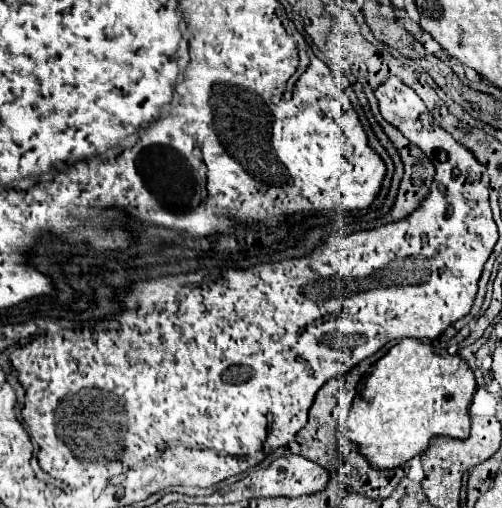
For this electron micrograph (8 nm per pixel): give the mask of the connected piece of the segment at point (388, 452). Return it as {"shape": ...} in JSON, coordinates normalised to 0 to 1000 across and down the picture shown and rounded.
{"shape":[[[795,667],[771,691],[767,703],[743,715],[735,742],[727,746],[719,770],[703,785],[683,860],[695,872],[711,876],[711,888],[751,927],[803,919],[823,900],[843,896],[855,884],[855,868],[863,860],[898,860],[898,864],[934,860],[938,852],[934,793],[946,766],[950,758],[942,730],[934,726],[930,711],[922,711],[914,699],[894,699],[886,687],[871,687],[831,667]]]}

